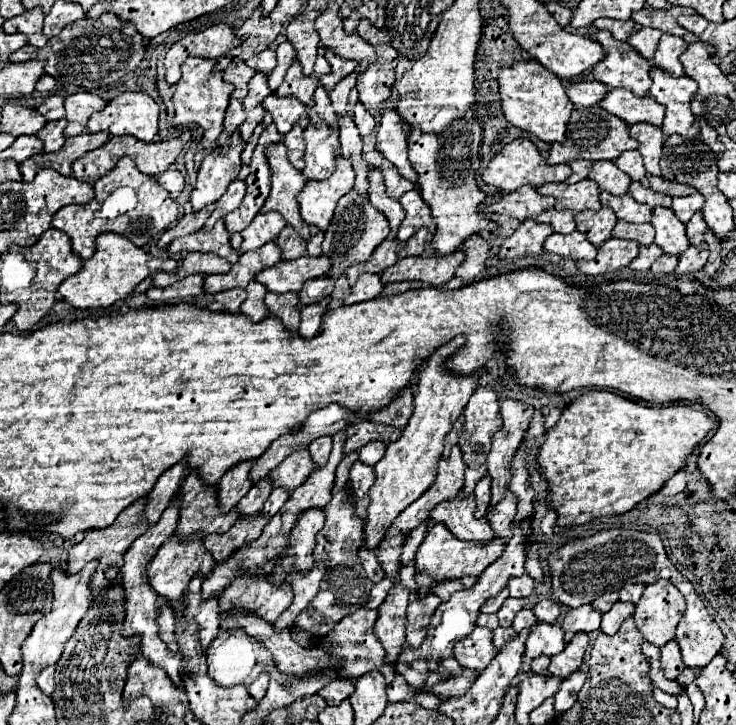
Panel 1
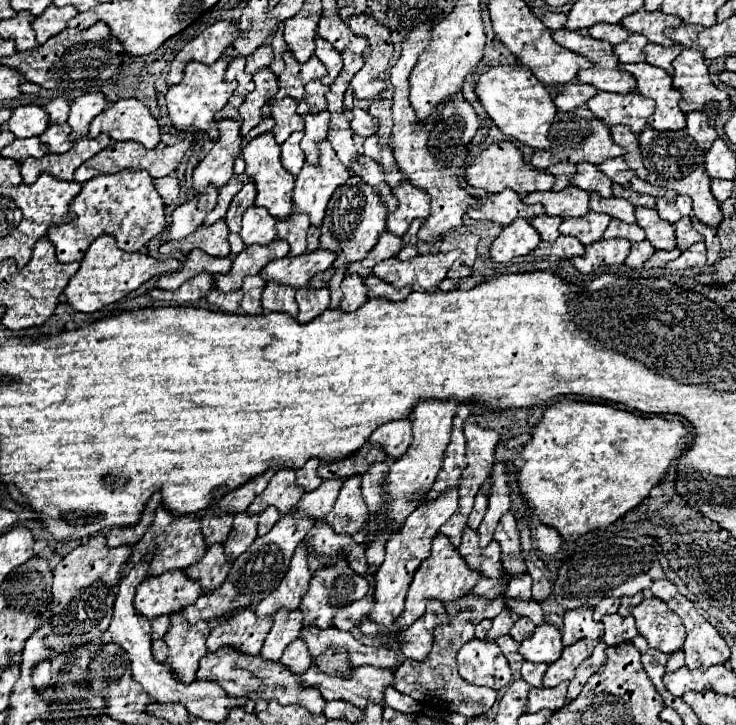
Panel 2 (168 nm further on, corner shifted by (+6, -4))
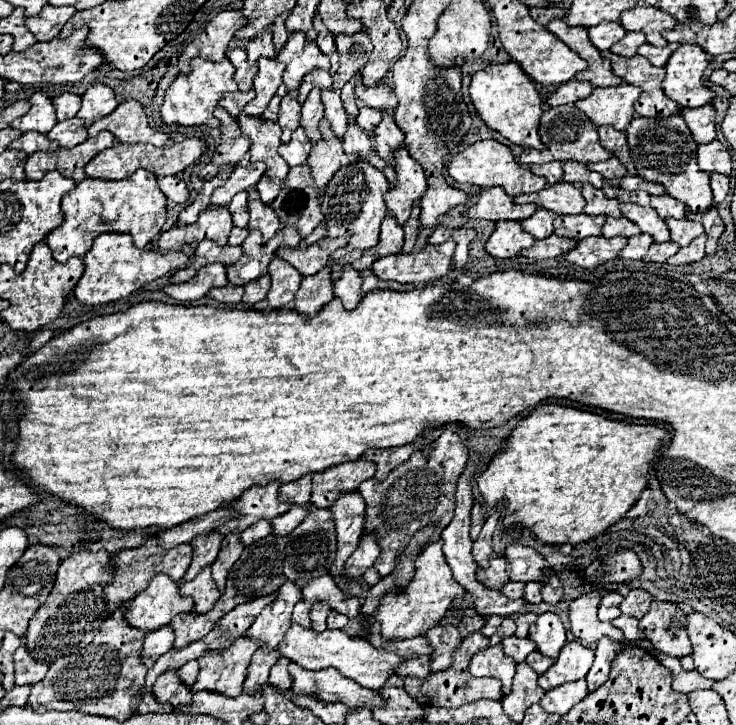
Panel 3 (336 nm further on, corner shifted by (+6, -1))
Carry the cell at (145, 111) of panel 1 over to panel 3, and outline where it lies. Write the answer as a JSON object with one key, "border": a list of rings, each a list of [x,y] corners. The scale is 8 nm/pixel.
{"border":[[[136,100],[122,102],[112,114],[92,124],[88,134],[98,136],[102,130],[112,132],[120,142],[150,142],[154,146],[164,146],[170,138],[168,134],[148,126],[148,116],[142,104]]]}

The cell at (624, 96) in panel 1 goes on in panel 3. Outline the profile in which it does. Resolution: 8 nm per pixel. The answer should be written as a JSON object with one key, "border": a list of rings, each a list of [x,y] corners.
{"border":[[[622,82],[620,86],[594,88],[588,98],[576,102],[576,108],[584,112],[594,126],[610,124],[616,130],[624,130],[634,118],[634,102],[640,96],[640,88]]]}

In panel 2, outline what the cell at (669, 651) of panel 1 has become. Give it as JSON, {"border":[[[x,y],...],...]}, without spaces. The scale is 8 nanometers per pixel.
{"border":[[[674,651],[668,655],[668,661],[666,661],[666,673],[670,671],[676,671],[684,665],[684,653],[682,651]]]}

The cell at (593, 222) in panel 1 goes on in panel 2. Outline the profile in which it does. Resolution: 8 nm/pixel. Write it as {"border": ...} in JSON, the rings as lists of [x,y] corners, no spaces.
{"border":[[[590,211],[584,217],[564,219],[564,223],[560,225],[560,233],[576,237],[582,245],[590,245],[590,243],[596,243],[602,239],[602,233],[608,227],[608,223],[610,223],[608,215]]]}

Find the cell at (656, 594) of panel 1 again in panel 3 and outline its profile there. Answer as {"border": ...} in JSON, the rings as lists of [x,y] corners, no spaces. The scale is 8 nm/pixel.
{"border":[[[654,600],[650,612],[640,620],[640,630],[656,650],[684,658],[692,654],[692,644],[686,632],[686,612],[674,602]]]}

